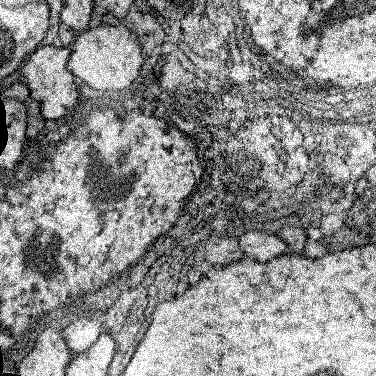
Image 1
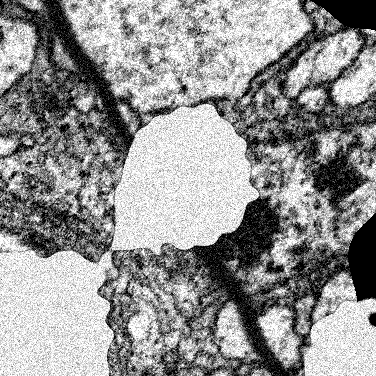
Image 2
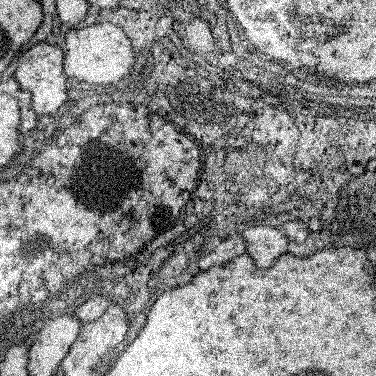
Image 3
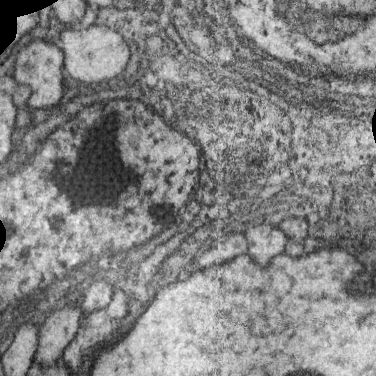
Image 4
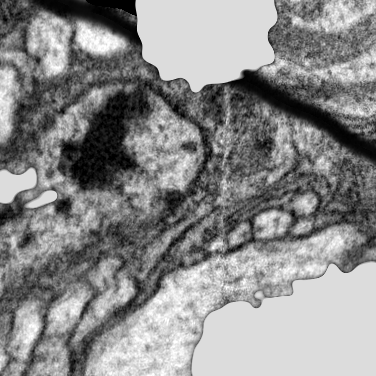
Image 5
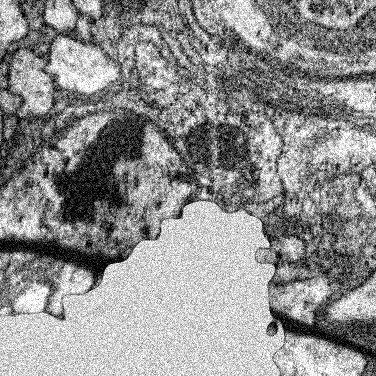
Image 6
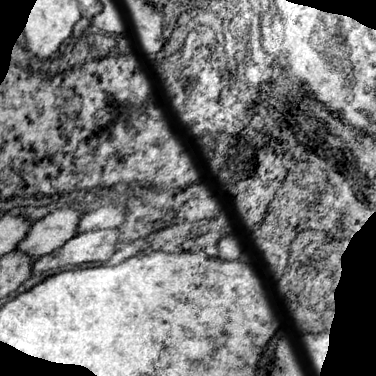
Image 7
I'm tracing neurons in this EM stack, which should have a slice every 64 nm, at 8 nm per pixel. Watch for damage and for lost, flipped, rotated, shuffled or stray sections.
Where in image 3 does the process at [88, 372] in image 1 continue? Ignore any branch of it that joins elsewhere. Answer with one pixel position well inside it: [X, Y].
[96, 341]

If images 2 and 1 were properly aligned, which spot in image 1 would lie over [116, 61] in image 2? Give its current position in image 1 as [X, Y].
[282, 300]

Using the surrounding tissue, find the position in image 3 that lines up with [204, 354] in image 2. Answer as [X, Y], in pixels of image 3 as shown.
[135, 21]

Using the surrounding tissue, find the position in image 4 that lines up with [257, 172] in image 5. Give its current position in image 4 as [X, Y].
[250, 187]

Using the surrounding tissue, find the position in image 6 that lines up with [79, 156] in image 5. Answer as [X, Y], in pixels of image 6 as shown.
[69, 190]

